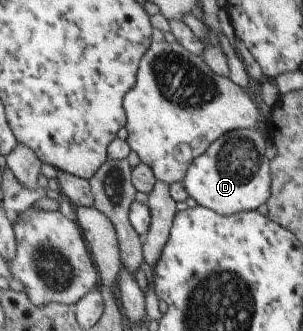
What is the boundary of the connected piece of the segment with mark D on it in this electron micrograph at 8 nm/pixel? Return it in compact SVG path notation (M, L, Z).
M260 127L232 130L219 136L196 158L189 162L182 186L188 196L216 214L230 216L255 210L270 196L269 160L264 157L264 146L270 131Z

